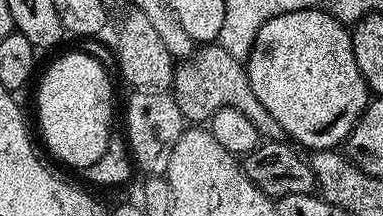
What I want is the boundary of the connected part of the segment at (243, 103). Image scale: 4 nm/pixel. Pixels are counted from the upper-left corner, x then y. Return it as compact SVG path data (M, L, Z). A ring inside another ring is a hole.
M220 43L198 47L189 59L180 61L174 67L171 95L186 121L208 122L219 110L234 108L251 122L251 126L255 126L258 137L266 141L282 139L279 122L275 122L275 118L271 118L271 114L263 110L263 102L255 98L244 63L227 54L227 50L223 50Z

